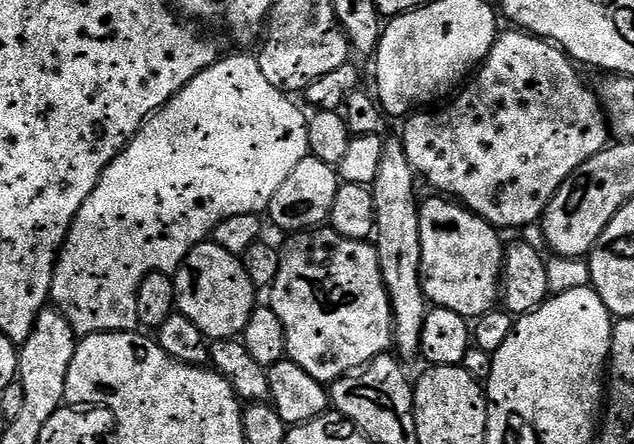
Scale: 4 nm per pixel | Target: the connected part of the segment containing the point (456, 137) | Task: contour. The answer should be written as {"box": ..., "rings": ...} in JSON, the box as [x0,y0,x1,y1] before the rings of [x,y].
{"box":[402,27,610,231],"rings":[[[515,27],[509,30],[497,36],[488,57],[479,66],[476,74],[480,74],[473,76],[445,109],[437,113],[413,112],[403,122],[402,132],[404,150],[417,174],[421,178],[428,177],[436,188],[433,190],[444,195],[453,193],[459,204],[500,231],[520,229],[535,221],[537,224],[558,187],[562,187],[586,159],[598,155],[598,151],[610,144],[610,126],[603,104],[597,90],[584,82],[577,62],[553,42]]]}

